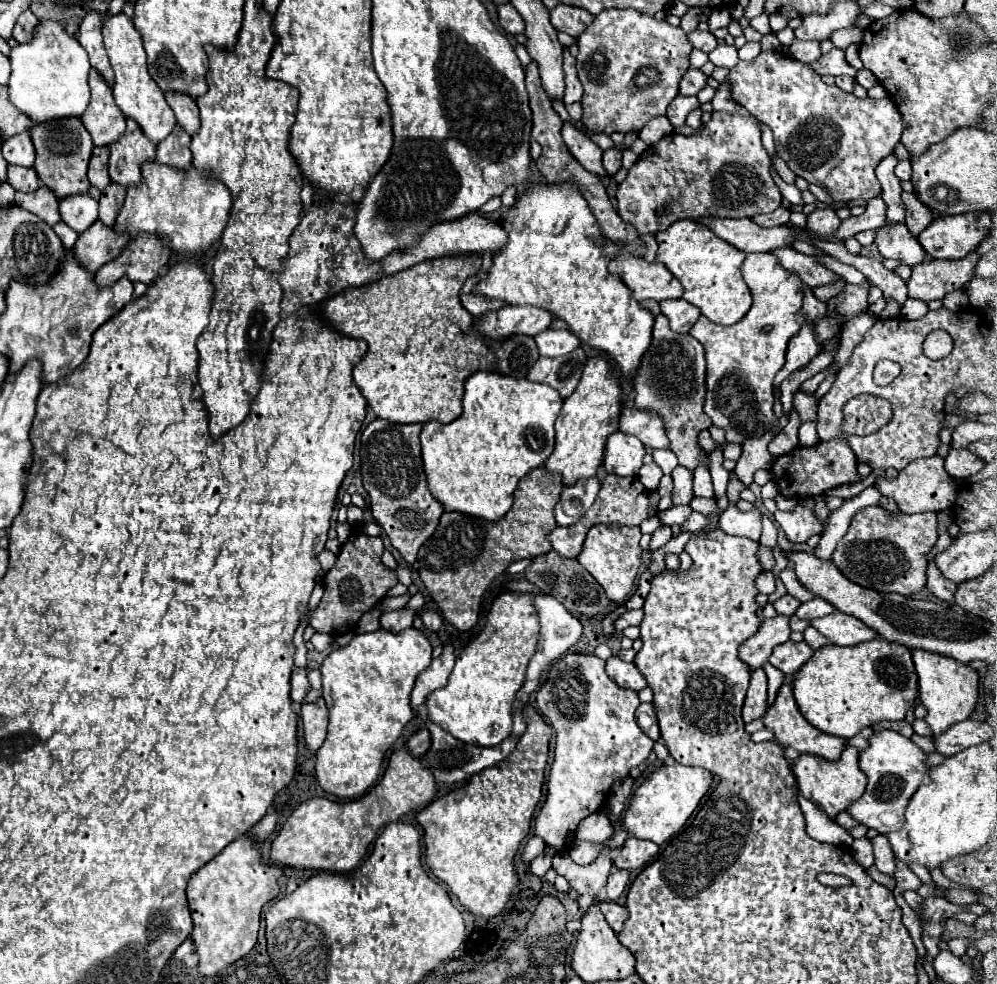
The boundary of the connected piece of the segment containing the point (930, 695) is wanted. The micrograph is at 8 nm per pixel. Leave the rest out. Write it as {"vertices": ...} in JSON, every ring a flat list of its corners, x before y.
{"vertices":[[922,649,912,651,912,659,918,673,918,701,928,711,924,721,928,723,932,737,940,735,942,731,948,731,950,725,966,721,978,701,978,673,964,663]]}

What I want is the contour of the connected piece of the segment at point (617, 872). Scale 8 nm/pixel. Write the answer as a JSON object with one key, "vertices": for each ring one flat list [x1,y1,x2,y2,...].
{"vertices":[[612,869,610,871,610,877,608,877,608,883,606,883,606,899,610,901,616,901,624,889,628,885,628,871,622,871,622,869]]}

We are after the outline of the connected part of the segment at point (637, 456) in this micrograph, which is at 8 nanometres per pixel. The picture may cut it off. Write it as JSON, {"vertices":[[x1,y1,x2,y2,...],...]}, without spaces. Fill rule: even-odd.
{"vertices":[[616,431,606,441,604,451,604,469,614,475,636,475,642,467,644,445,640,439]]}

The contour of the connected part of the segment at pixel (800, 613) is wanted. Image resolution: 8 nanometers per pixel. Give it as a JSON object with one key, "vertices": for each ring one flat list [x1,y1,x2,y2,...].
{"vertices":[[814,597,812,601,802,603,802,605,796,609,794,615,800,617,800,619,804,619,804,621,812,621,812,619,816,619,816,617,824,617,824,615,830,615,830,613,834,613,834,611,836,611,836,607,834,607,832,603,820,599,820,597]]}

